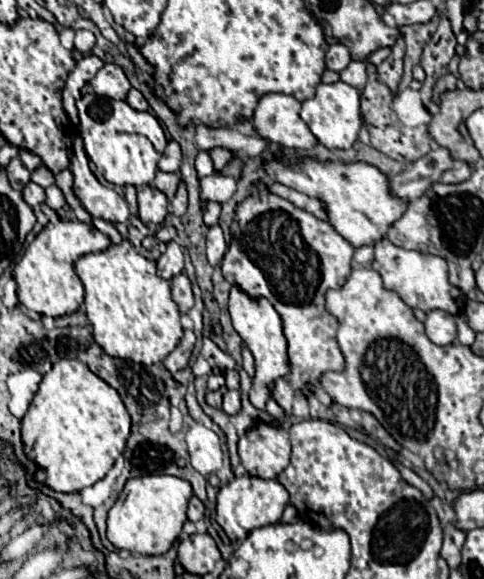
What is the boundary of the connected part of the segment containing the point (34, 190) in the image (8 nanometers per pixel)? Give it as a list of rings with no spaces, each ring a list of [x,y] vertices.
[[[29,182],[29,184],[23,188],[23,198],[25,198],[25,202],[29,202],[29,206],[43,204],[43,202],[45,202],[45,190],[43,190],[41,186],[37,186],[35,182]]]

